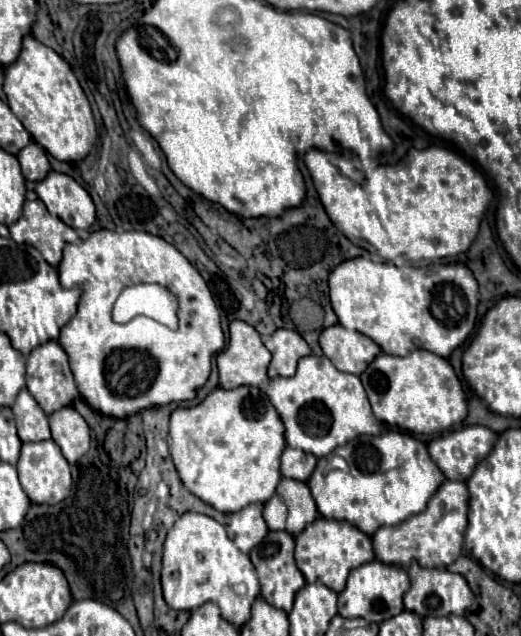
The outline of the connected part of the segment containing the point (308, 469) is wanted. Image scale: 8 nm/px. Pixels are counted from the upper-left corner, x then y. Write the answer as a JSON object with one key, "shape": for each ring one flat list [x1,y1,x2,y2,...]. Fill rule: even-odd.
{"shape":[[290,447,284,449,282,461,280,461,282,477,306,483,310,479,310,475,312,475,314,467,316,467,316,457,314,455,306,455,304,451,290,449]]}

